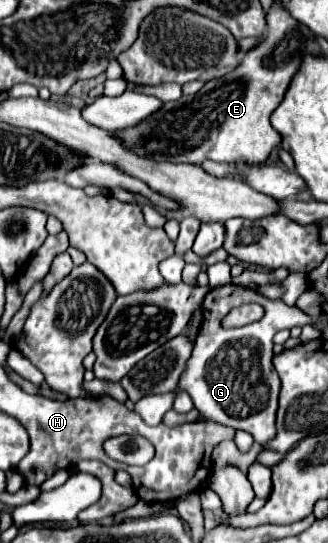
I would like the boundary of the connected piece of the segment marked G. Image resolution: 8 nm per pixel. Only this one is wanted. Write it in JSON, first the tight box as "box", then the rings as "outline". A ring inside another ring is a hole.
{"box":[181,283,311,445],"outline":[[[229,283],[211,289],[209,297],[203,301],[203,323],[187,361],[187,369],[181,377],[181,387],[191,395],[197,411],[205,415],[205,419],[249,431],[253,439],[263,445],[273,439],[275,433],[275,411],[281,389],[277,371],[271,363],[273,337],[281,329],[291,329],[295,325],[303,327],[305,323],[311,323],[311,317],[295,305],[291,307],[283,301],[271,301],[249,287]],[[243,303],[259,303],[265,309],[263,319],[245,327],[223,329],[223,315],[227,315],[231,307],[239,307]]]}

